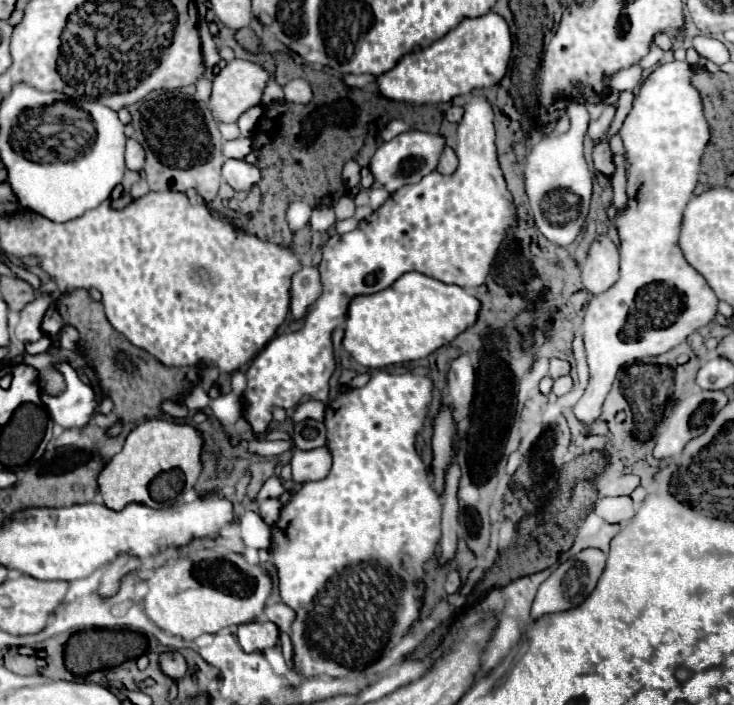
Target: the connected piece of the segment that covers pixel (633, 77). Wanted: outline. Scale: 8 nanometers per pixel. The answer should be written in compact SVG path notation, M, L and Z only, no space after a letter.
M633 66L633 68L621 70L621 72L617 72L611 78L609 86L611 86L611 90L617 90L617 92L621 92L621 90L633 90L641 82L641 74L643 74L641 66Z

